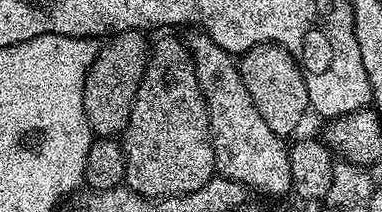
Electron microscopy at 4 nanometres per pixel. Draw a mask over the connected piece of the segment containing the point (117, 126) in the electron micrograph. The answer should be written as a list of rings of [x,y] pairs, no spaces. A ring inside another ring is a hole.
[[[133,29],[115,33],[98,46],[98,54],[88,67],[84,79],[84,103],[82,110],[90,124],[91,134],[98,139],[114,139],[125,130],[136,91],[142,82],[148,56],[148,40],[145,32]]]

